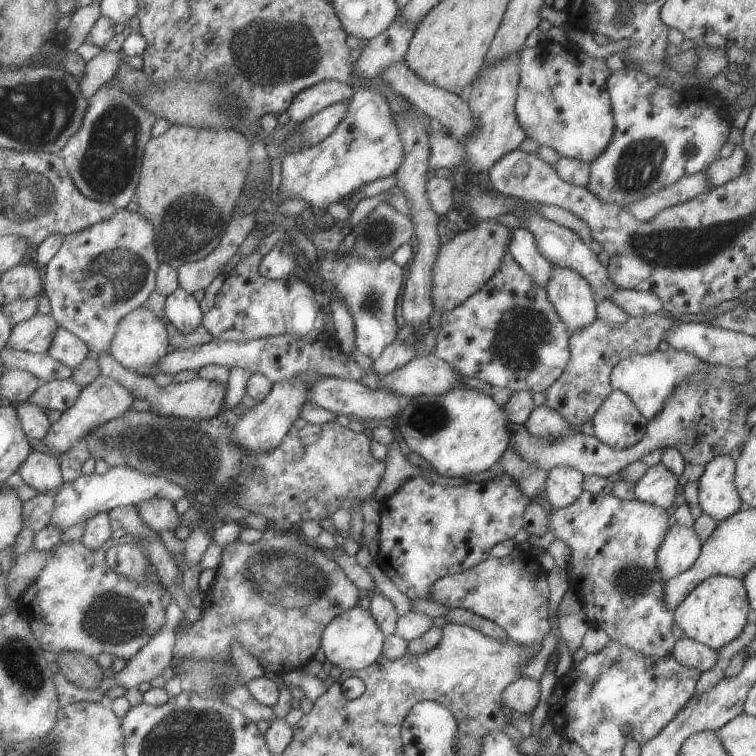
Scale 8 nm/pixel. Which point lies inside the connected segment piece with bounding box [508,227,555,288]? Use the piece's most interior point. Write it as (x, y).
(523, 245)

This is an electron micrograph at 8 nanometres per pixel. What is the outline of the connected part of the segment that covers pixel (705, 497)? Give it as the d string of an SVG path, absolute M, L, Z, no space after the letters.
M729 455L711 459L696 484L699 508L715 523L739 510L741 500L734 483L734 460Z

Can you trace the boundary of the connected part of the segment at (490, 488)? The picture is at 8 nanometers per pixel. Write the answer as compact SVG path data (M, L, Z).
M510 474L489 481L466 483L460 486L435 484L425 477L406 480L391 497L384 500L381 519L381 542L377 564L409 599L431 600L430 590L443 577L469 570L491 557L493 546L511 540L525 525L525 512L530 498L518 487Z

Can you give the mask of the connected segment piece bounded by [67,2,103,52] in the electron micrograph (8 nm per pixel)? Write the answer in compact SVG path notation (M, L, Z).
M98 2L81 7L72 16L68 31L67 50L75 52L81 44L89 42L91 29L102 17L102 6Z

